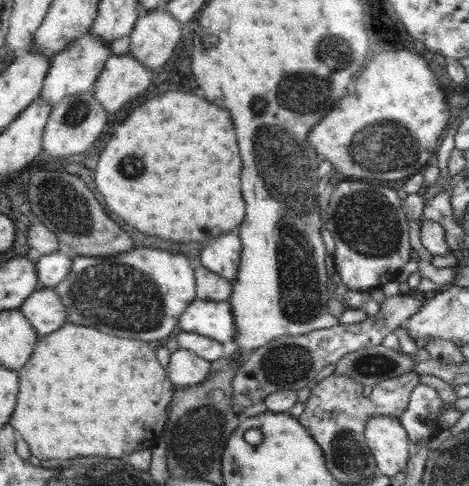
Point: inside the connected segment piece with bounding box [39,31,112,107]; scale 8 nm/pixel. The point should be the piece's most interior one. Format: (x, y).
(74, 70)

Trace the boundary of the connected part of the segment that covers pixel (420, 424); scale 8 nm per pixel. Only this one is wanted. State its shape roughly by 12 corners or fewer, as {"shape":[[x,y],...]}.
{"shape":[[418,383],[398,418],[412,446],[442,432],[437,391]]}

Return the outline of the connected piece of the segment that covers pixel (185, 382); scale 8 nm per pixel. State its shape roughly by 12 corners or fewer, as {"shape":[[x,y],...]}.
{"shape":[[178,349],[166,373],[173,385],[199,386],[210,374],[209,360]]}

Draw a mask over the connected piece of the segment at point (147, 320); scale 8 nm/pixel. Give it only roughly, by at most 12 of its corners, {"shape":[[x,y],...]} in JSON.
{"shape":[[77,255],[68,323],[144,342],[197,298],[188,256]]}

